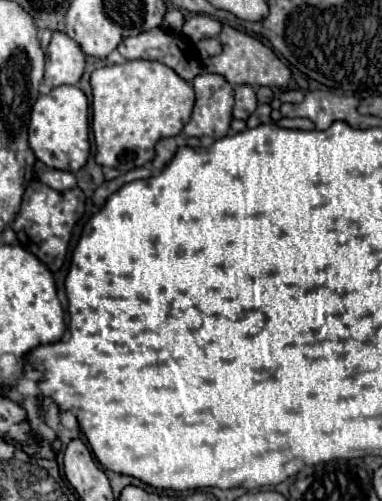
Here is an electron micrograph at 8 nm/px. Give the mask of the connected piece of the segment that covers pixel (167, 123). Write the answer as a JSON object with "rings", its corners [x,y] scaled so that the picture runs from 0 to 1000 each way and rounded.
{"rings":[[[325,122],[319,130],[288,130],[241,146],[241,261],[251,291],[251,325],[309,337],[314,345],[387,329],[408,301],[408,285],[435,273],[471,269],[492,246],[508,214],[508,178],[492,162],[466,154],[445,134],[414,122]]]}

